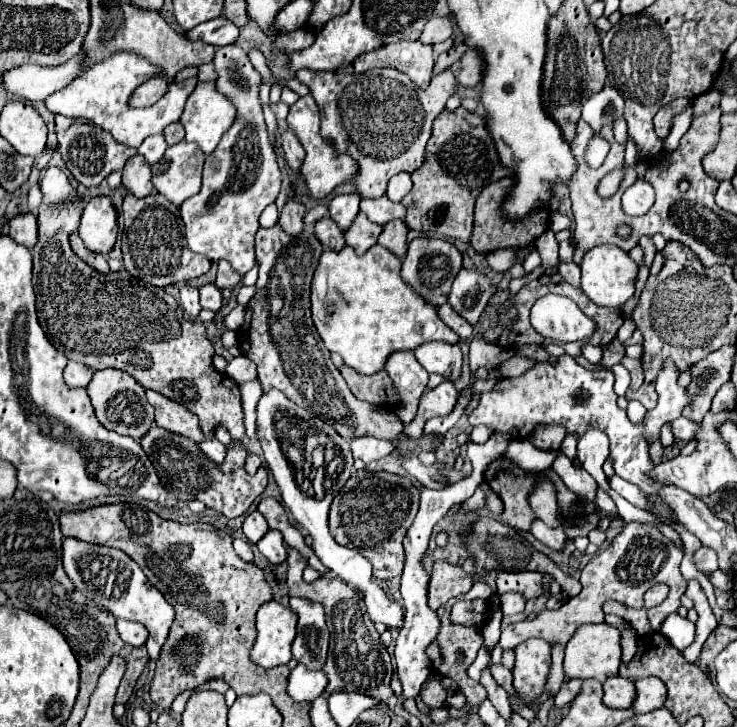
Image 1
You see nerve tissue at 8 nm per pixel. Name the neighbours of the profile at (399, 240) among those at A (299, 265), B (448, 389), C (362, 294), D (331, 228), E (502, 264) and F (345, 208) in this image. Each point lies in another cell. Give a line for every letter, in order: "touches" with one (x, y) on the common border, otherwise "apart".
A: apart
B: apart
C: touches (389, 250)
D: apart
E: apart
F: apart

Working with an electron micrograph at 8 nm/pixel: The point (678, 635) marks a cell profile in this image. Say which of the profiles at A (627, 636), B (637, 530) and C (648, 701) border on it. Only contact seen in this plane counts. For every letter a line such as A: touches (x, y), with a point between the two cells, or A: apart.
A: apart
B: touches (665, 619)
C: apart

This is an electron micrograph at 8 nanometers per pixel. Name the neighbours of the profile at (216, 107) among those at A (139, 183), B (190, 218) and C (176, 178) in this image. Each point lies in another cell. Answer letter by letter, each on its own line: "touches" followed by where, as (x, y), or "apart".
A: apart
B: touches (234, 120)
C: touches (196, 144)

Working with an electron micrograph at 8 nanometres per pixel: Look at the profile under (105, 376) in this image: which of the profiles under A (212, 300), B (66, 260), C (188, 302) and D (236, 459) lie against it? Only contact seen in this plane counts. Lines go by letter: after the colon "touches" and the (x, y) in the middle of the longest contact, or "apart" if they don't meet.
A: apart
B: touches (124, 371)
C: apart
D: touches (146, 432)

